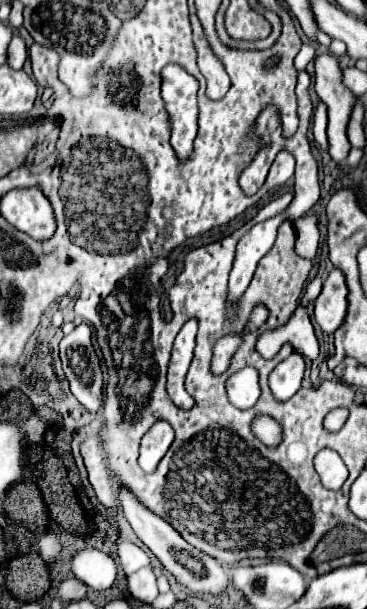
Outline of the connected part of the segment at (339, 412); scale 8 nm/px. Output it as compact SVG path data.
M338 407L338 409L330 411L330 413L326 415L326 419L324 419L324 425L326 425L328 429L332 429L332 425L344 425L348 413L350 413L350 411L348 411L346 407Z

